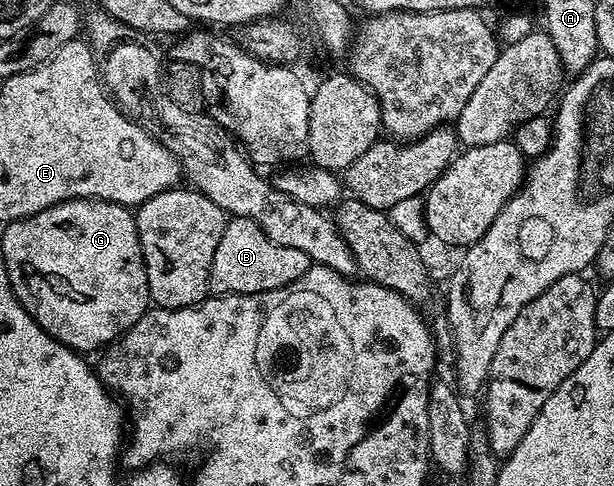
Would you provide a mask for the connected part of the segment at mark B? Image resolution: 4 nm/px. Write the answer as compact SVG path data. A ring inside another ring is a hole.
M232 217L226 231L222 231L218 251L214 251L208 288L216 295L261 293L299 281L309 267L308 256L302 251L294 251L294 247L282 247L271 241L256 221L248 217Z

